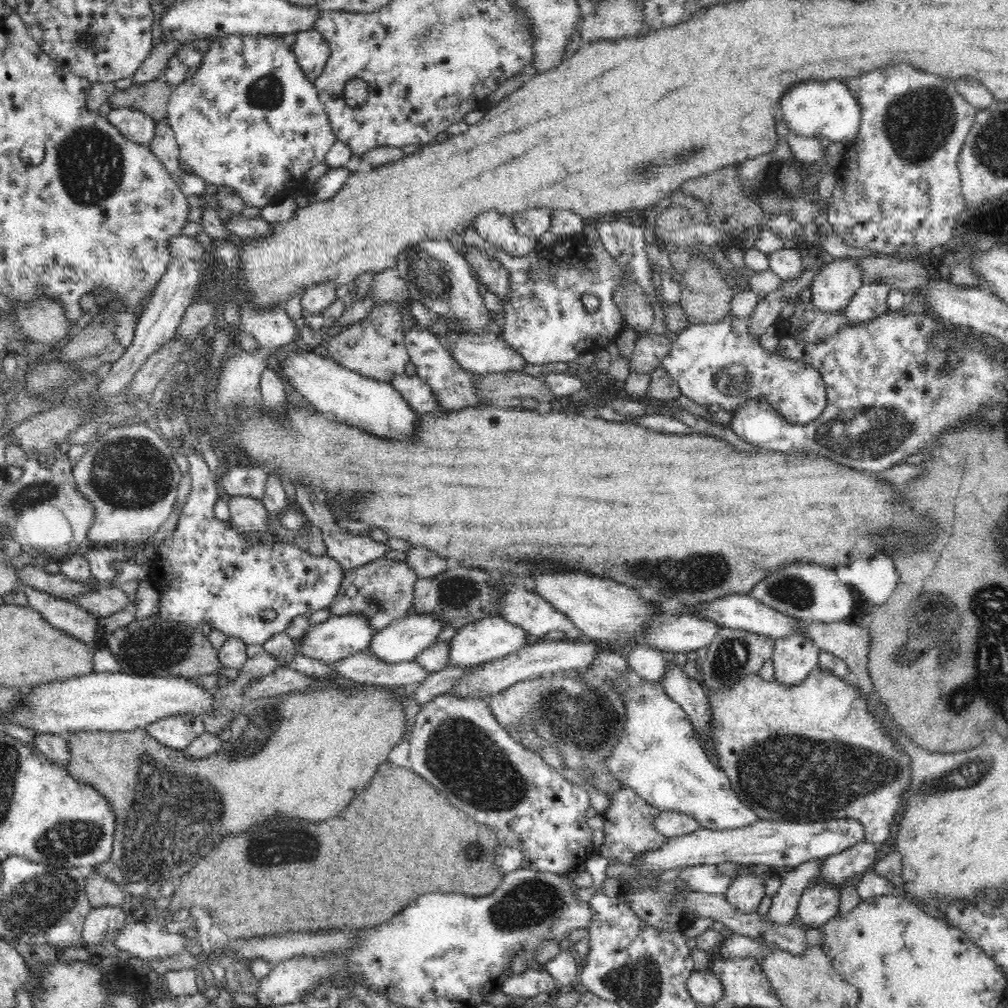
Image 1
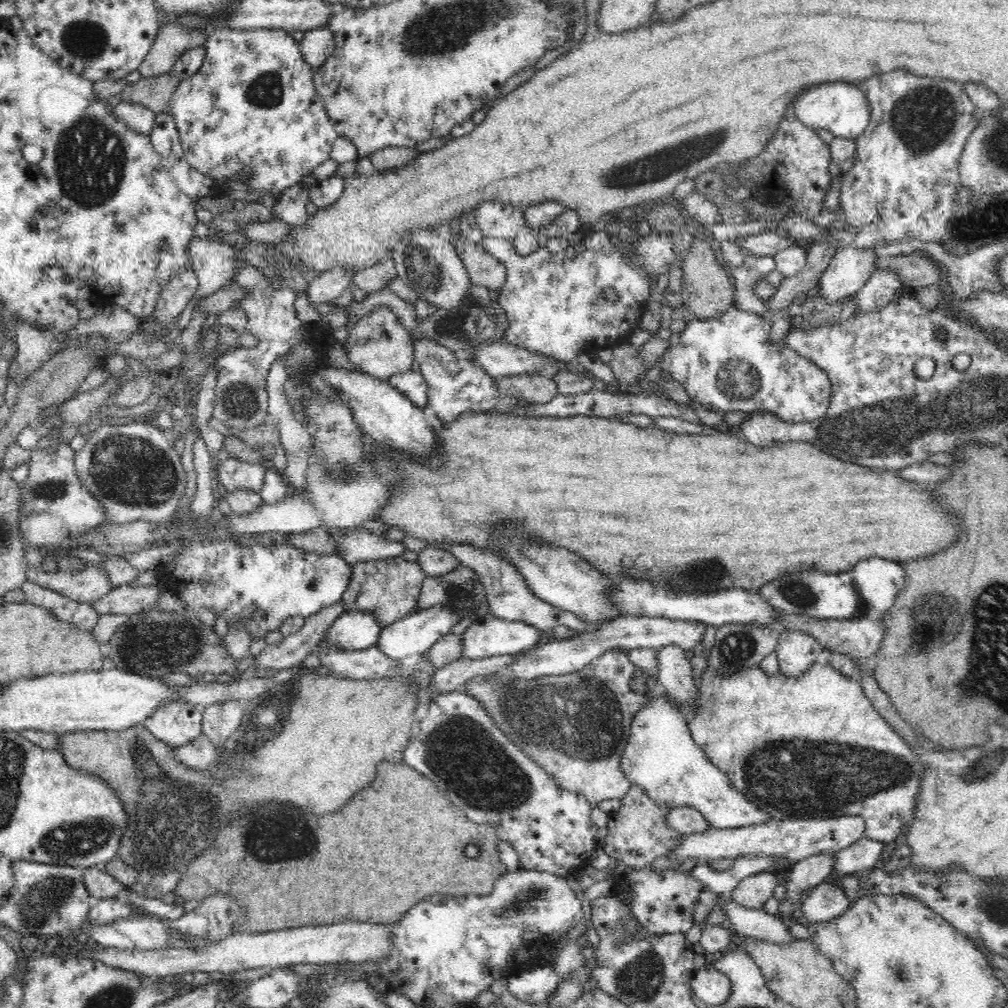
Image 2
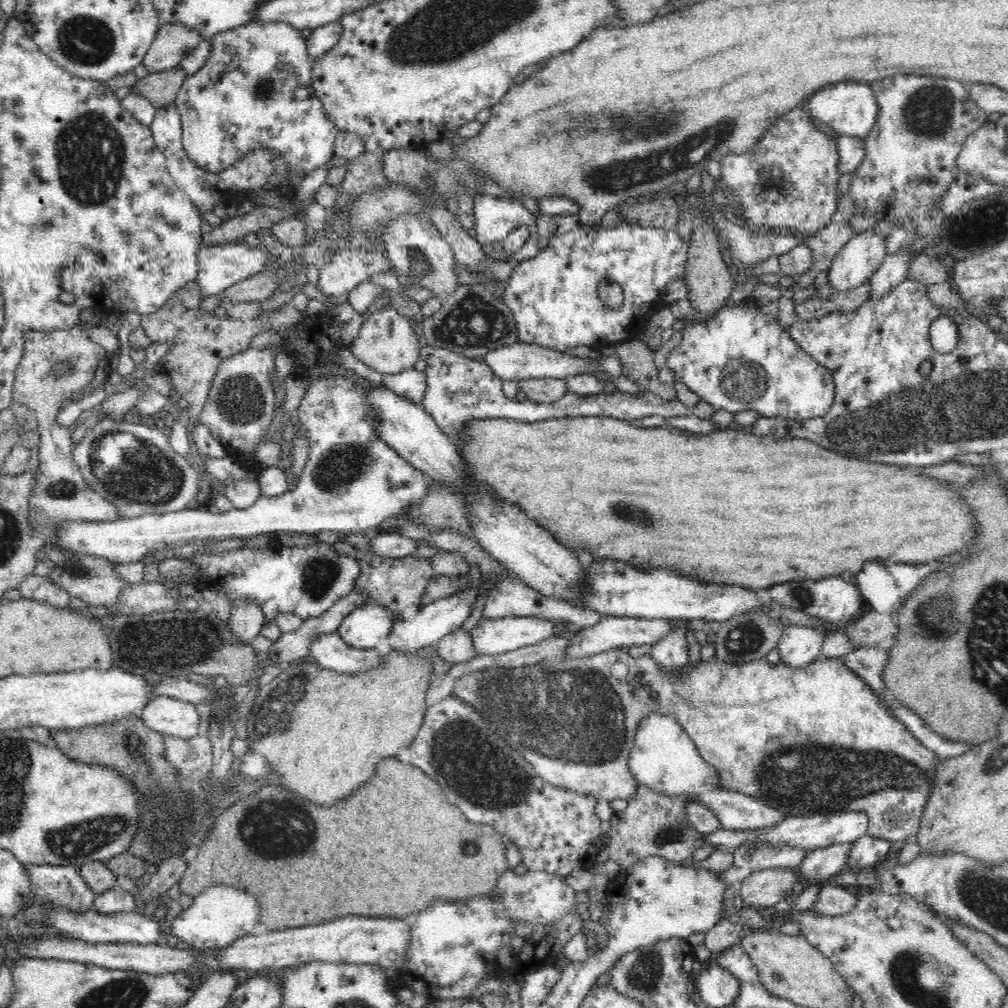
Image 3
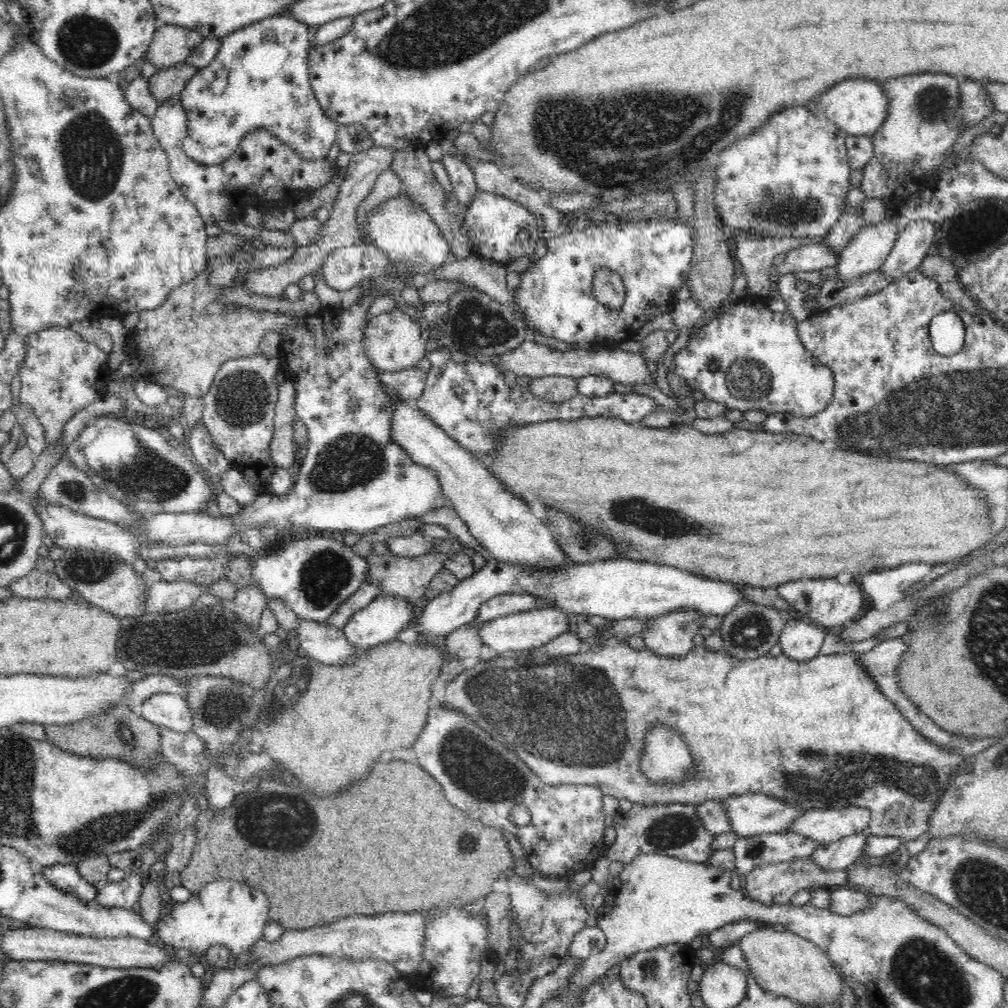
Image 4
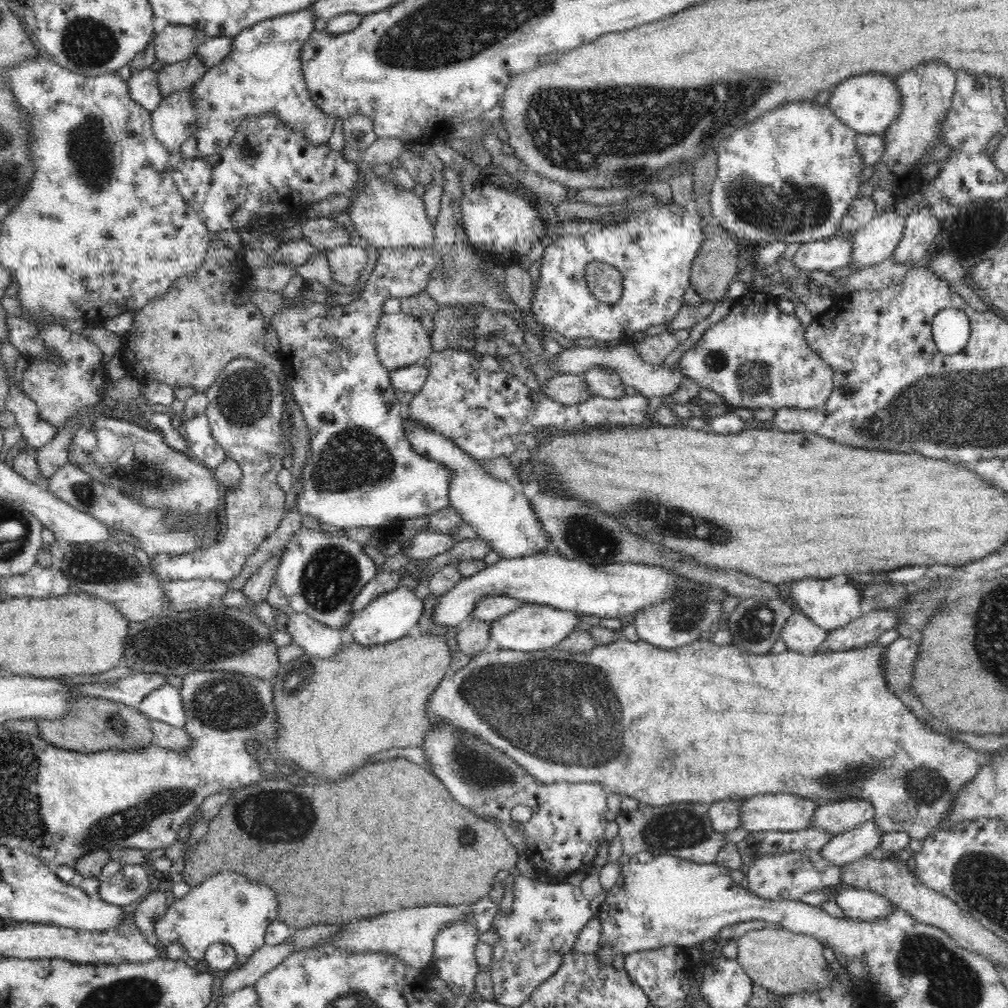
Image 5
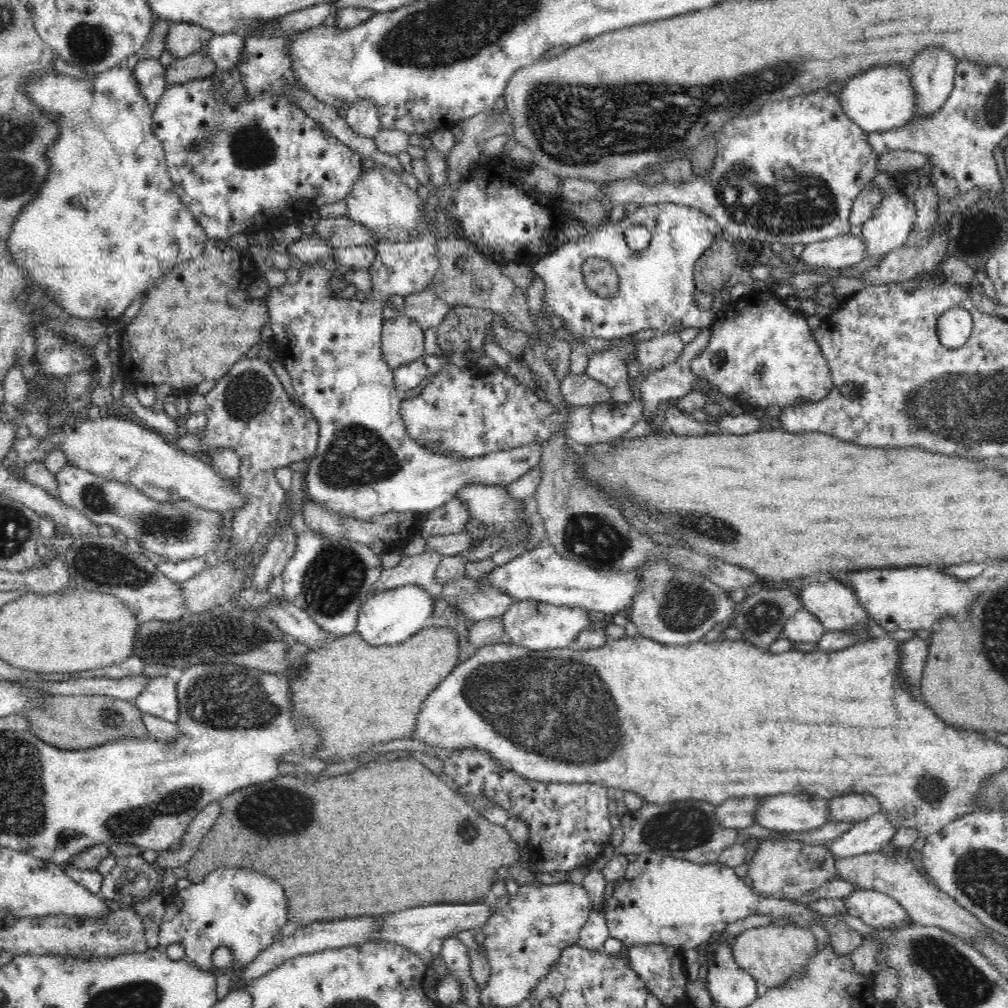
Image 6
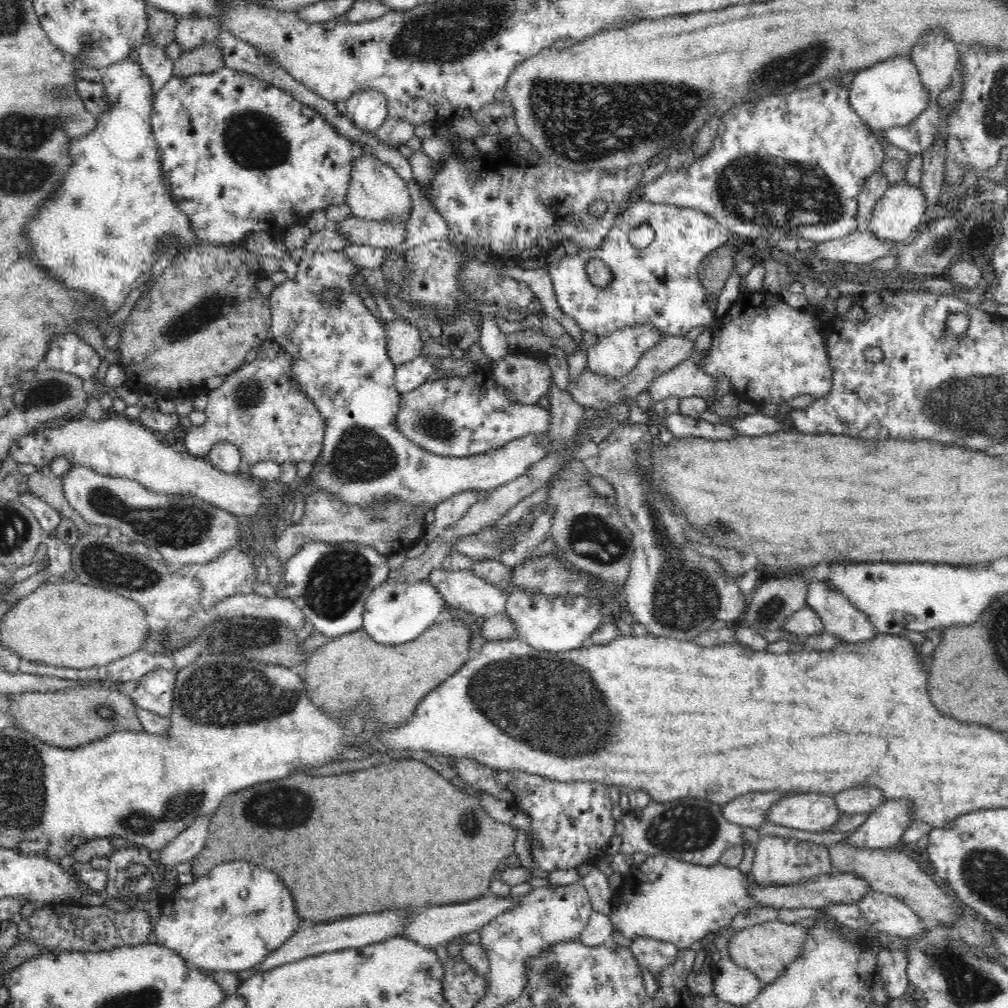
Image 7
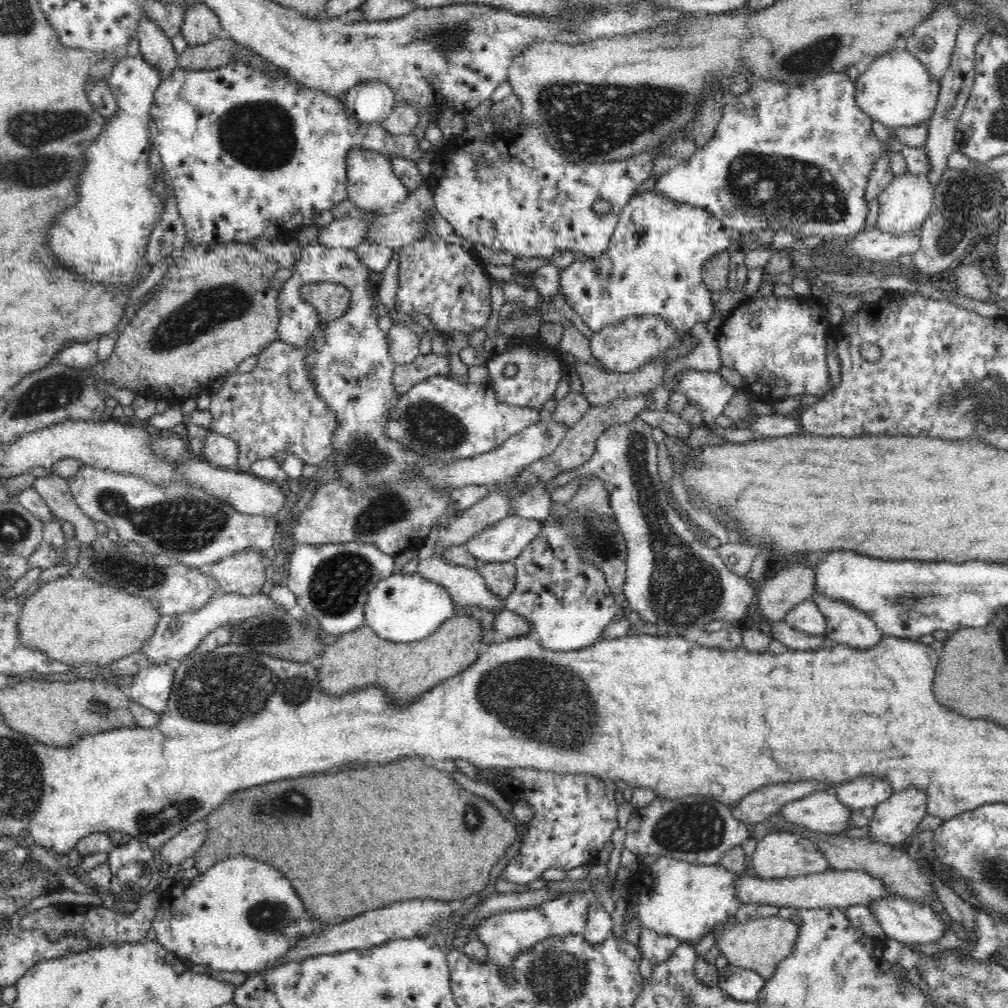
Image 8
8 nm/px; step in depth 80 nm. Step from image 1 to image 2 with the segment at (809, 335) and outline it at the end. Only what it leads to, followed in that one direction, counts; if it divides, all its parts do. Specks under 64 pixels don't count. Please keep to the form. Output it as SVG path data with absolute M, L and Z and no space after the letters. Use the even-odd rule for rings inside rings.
M818 294L800 305L787 306L791 327L814 330L826 322L842 322L855 315L856 296L847 297L842 303L826 304Z

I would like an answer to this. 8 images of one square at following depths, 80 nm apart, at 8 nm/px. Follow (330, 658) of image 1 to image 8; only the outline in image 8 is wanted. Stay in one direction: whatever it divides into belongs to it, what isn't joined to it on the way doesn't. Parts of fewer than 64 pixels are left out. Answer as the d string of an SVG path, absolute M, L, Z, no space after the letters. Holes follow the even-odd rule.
M418 572L392 574L382 579L369 592L365 602L365 625L389 642L416 642L436 633L439 626L457 616L449 592L436 582L426 580Z

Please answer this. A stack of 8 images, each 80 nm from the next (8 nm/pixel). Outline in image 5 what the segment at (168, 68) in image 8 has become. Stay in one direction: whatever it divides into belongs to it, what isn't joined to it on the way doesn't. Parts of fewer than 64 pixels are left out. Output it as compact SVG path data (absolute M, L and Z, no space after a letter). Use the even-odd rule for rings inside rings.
M144 68L134 72L127 82L131 99L148 112L154 112L163 99L157 85L157 72Z

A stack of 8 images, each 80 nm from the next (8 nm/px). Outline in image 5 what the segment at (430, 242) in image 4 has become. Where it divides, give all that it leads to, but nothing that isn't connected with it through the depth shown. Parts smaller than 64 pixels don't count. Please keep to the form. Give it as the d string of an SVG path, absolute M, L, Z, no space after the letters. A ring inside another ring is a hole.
M374 177L352 200L351 220L360 237L378 250L380 248L422 248L434 246L435 226L430 221L422 197L416 196L410 187L396 186L390 180Z

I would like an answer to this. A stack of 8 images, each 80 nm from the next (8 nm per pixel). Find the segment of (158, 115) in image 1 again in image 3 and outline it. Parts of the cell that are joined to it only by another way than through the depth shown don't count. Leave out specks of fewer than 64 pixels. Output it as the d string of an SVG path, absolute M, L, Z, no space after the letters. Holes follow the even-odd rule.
M177 66L170 70L149 73L137 79L130 89L147 98L156 108L162 108L175 102L175 96L186 77L187 74Z

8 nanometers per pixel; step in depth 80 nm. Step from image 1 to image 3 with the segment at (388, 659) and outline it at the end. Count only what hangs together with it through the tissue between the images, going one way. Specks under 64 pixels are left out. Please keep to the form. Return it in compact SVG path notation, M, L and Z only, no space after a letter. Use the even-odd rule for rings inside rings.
M472 583L466 590L460 590L460 594L450 594L446 598L440 598L436 602L423 605L418 614L410 620L398 619L393 625L383 648L394 653L414 653L427 651L430 646L436 646L444 636L460 630L462 623L470 616L472 604L476 600L478 591Z

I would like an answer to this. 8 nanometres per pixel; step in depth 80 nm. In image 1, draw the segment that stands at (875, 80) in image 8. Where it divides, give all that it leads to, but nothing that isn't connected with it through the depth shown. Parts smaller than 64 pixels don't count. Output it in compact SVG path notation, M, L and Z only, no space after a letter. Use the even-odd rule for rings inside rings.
M837 79L827 81L807 80L794 83L779 100L780 114L789 130L798 136L827 138L830 143L849 143L859 131L861 108L858 101L847 89L844 82Z

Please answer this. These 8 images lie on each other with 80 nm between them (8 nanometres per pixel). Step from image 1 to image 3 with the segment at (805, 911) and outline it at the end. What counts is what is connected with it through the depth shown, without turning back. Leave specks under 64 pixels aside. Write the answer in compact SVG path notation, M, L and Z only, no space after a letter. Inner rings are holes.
M830 881L824 882L819 886L818 898L811 910L828 917L848 914L850 910L854 910L859 896L860 891L834 885Z

